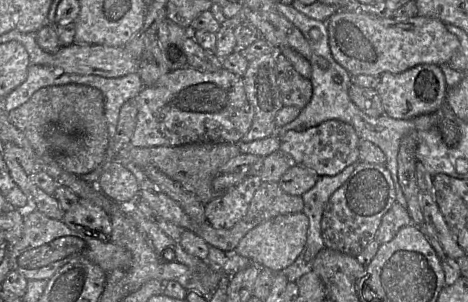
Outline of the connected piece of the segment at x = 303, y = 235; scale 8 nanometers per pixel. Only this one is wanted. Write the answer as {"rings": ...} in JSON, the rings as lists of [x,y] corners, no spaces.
{"rings":[[[303,212],[279,215],[248,231],[235,251],[252,263],[278,272],[293,263],[301,253],[306,243],[307,233],[308,218]]]}

